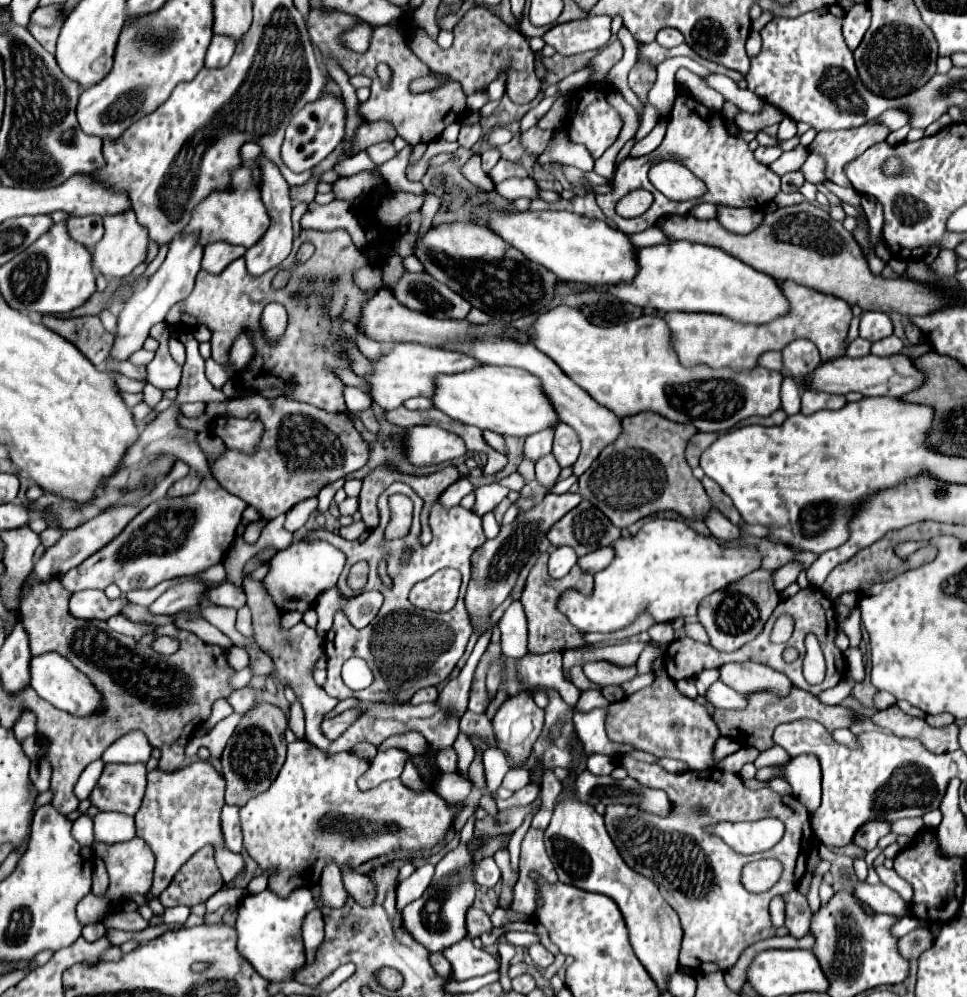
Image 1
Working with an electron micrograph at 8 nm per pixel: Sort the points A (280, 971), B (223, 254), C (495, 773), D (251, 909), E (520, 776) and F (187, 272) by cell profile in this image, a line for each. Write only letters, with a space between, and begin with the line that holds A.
A D
B
C
E
F

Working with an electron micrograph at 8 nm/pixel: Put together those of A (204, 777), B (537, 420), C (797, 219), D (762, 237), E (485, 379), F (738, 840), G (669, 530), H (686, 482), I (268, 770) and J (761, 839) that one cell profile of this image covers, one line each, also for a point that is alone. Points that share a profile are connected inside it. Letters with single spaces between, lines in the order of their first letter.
A
B E
C D
F J
G
H
I

